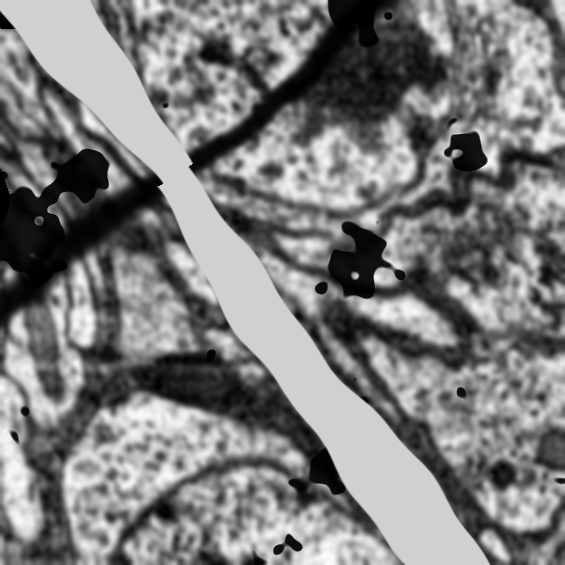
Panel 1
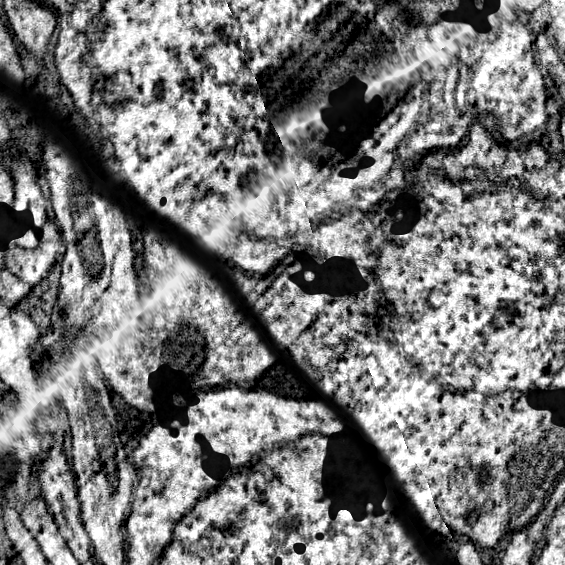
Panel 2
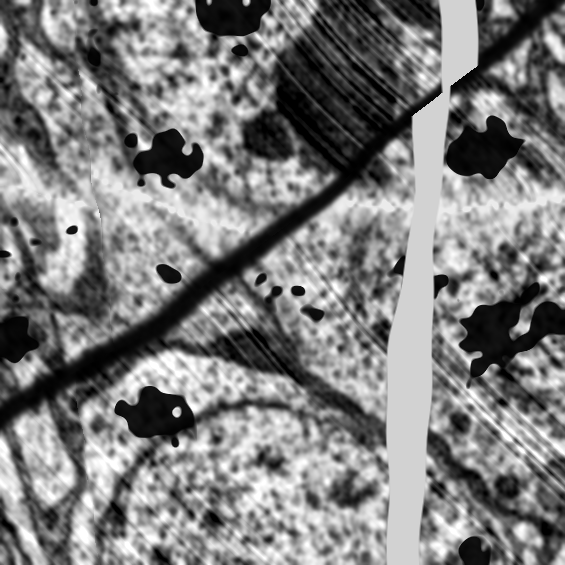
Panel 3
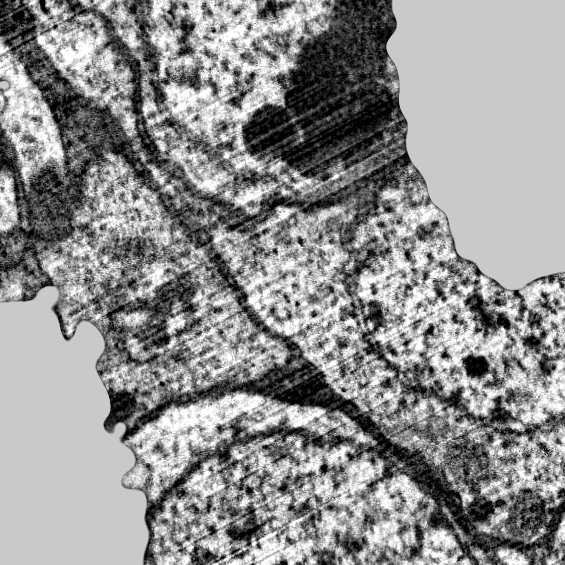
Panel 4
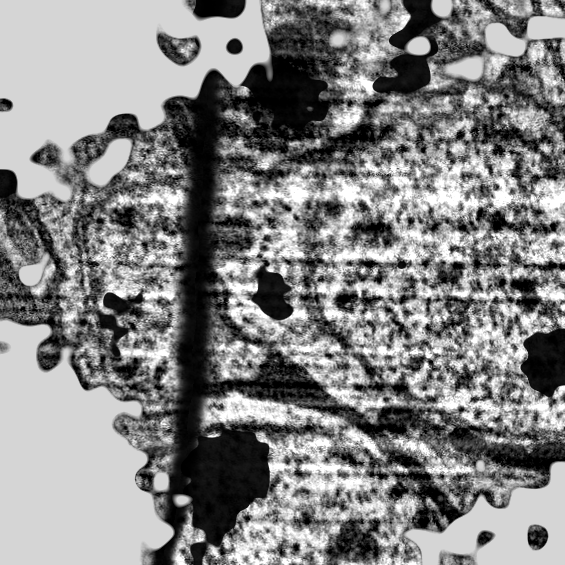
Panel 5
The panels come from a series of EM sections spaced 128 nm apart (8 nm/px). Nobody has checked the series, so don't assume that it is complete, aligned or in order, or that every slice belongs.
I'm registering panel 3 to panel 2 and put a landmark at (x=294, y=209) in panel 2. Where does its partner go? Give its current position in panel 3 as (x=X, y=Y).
(x=293, y=189)

